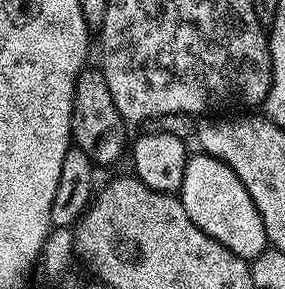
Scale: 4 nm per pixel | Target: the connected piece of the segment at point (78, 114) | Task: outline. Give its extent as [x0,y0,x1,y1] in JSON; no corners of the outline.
[71,65,129,168]

